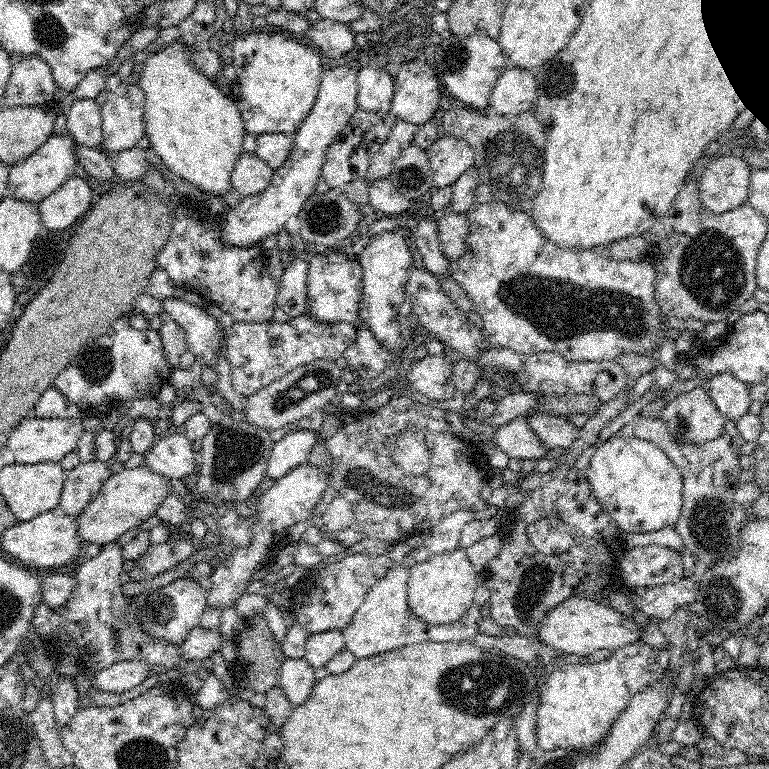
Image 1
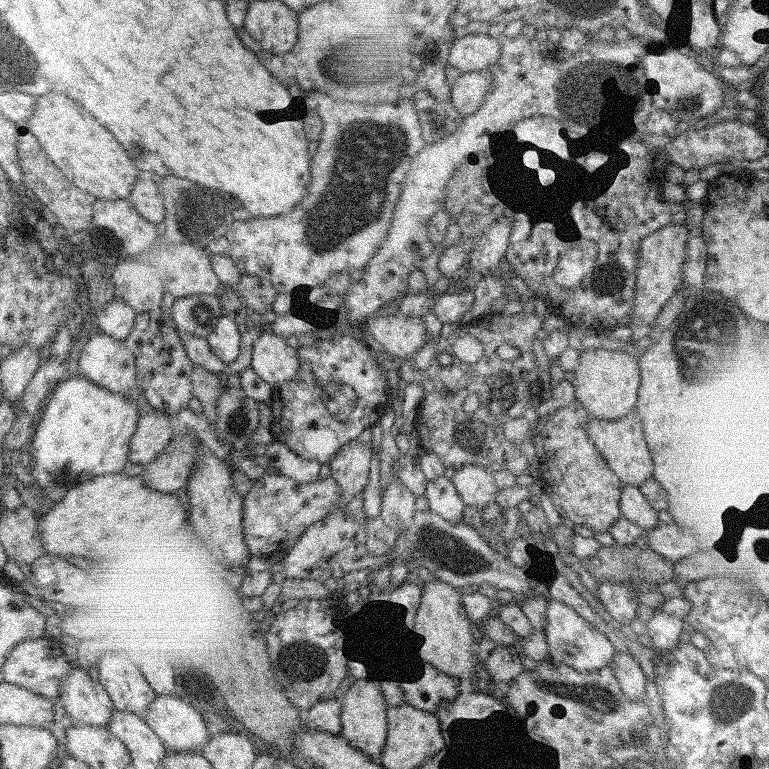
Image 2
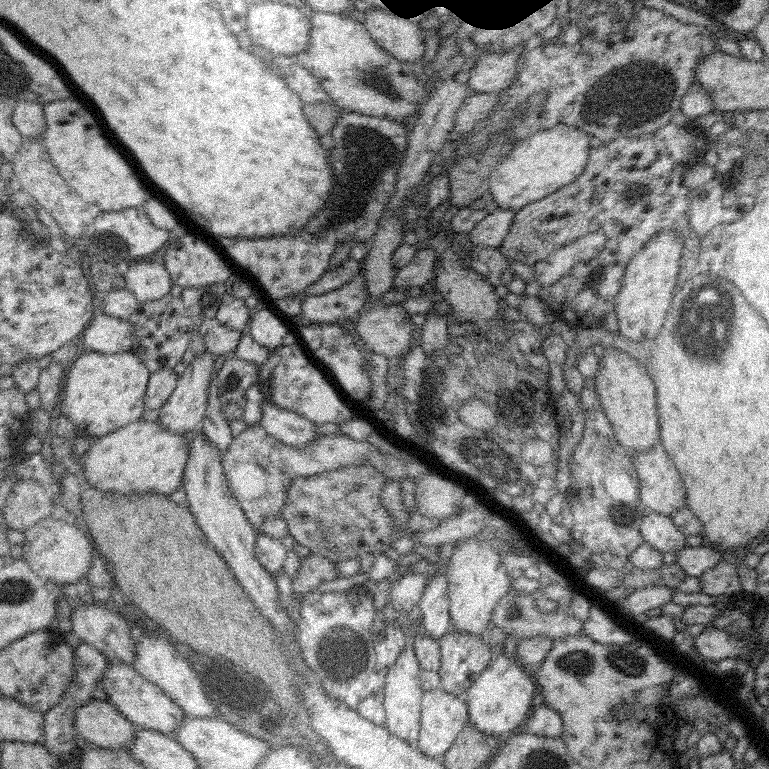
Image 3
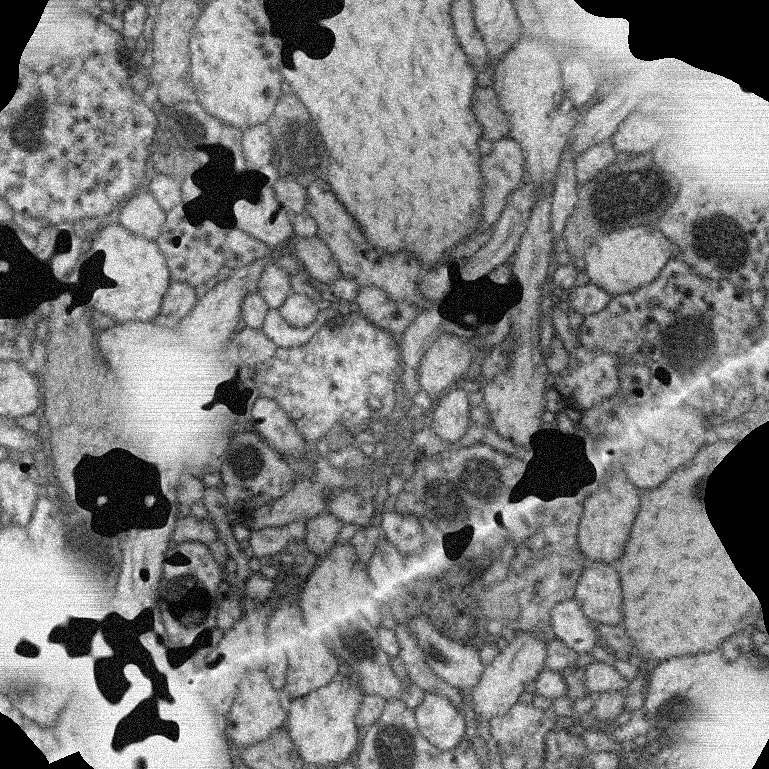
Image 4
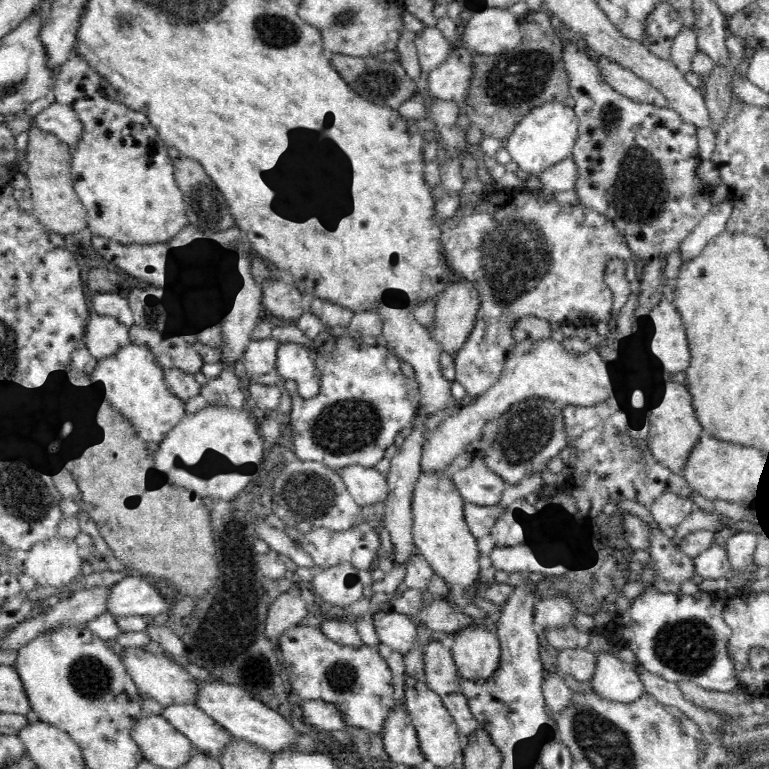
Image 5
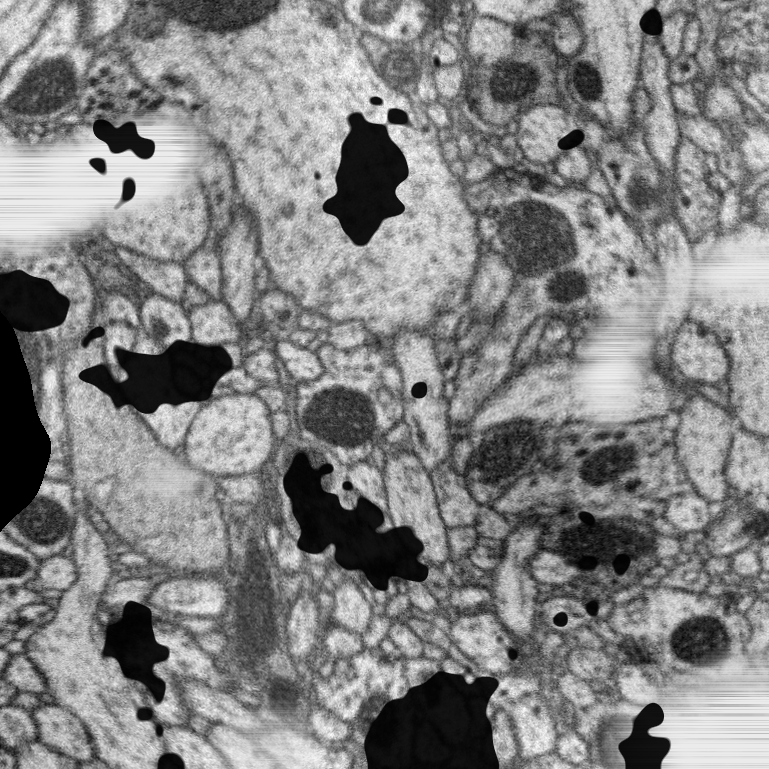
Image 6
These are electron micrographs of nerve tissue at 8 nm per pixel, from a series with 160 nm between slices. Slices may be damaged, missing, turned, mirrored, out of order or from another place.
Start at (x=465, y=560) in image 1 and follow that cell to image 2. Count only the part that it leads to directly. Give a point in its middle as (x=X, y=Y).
(x=607, y=382)

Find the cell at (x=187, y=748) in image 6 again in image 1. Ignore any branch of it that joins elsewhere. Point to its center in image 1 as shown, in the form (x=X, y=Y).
(x=13, y=134)

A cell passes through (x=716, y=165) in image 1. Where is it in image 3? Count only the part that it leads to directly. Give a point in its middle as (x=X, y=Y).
(x=281, y=30)

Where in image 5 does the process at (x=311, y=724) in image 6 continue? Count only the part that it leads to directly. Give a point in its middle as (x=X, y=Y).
(x=320, y=714)

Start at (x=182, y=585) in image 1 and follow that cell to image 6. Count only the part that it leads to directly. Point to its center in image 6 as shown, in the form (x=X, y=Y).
(x=635, y=685)

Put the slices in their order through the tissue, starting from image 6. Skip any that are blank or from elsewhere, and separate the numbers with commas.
6, 5, 4, 3, 2, 1

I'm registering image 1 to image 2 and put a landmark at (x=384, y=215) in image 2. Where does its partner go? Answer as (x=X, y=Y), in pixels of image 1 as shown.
(x=559, y=351)

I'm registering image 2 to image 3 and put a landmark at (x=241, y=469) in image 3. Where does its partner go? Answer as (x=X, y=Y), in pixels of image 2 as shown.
(x=266, y=512)

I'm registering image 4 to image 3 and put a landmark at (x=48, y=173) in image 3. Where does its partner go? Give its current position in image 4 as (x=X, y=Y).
(x=176, y=30)

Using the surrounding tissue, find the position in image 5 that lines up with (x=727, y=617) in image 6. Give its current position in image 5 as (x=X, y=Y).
(x=715, y=619)

